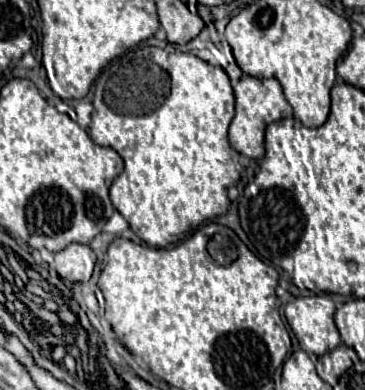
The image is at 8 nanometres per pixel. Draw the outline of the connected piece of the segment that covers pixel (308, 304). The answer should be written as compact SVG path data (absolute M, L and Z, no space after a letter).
M329 294L296 297L286 305L284 315L300 349L308 355L322 357L340 345L340 333L334 325L334 301Z

